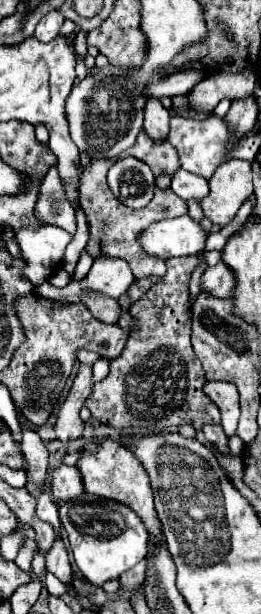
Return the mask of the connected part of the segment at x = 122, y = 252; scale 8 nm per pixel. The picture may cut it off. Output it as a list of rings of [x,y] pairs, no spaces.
[[[91,160],[91,166],[87,170],[83,170],[81,210],[85,212],[87,226],[89,226],[89,242],[87,242],[85,250],[91,258],[117,256],[117,258],[127,260],[135,278],[159,278],[161,280],[165,276],[165,262],[147,256],[137,242],[137,234],[141,230],[145,230],[145,226],[149,226],[151,222],[187,214],[187,204],[185,204],[185,200],[177,198],[177,194],[171,188],[165,188],[165,190],[155,188],[155,194],[153,194],[149,206],[145,206],[141,210],[129,210],[125,204],[117,202],[113,198],[113,192],[109,190],[107,173],[111,164],[114,164],[114,160]]]

